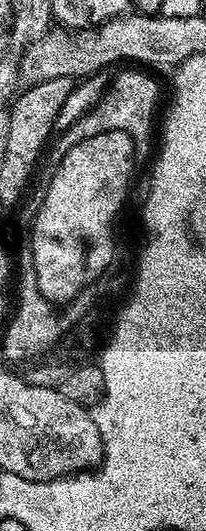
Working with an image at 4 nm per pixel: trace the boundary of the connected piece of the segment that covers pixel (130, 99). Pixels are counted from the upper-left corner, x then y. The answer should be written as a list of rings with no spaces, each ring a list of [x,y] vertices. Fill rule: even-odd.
[[[134,67],[125,68],[126,71],[118,71],[111,80],[107,90],[103,93],[98,102],[80,117],[69,129],[61,132],[57,139],[60,144],[53,142],[48,149],[52,158],[58,159],[72,146],[76,146],[82,139],[90,135],[101,134],[102,131],[126,131],[135,143],[136,158],[142,161],[146,152],[150,149],[152,139],[152,123],[158,103],[158,85],[146,73],[145,70]],[[137,69],[138,71],[134,70]]]

